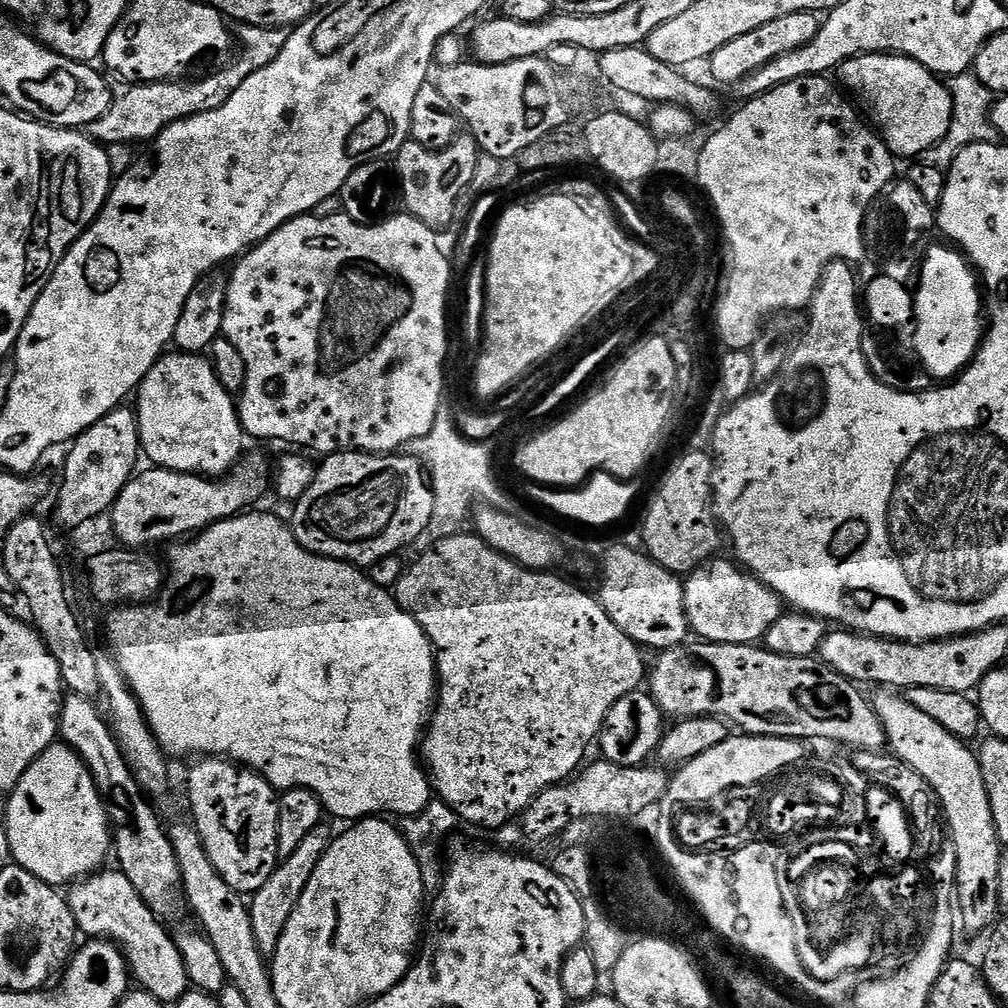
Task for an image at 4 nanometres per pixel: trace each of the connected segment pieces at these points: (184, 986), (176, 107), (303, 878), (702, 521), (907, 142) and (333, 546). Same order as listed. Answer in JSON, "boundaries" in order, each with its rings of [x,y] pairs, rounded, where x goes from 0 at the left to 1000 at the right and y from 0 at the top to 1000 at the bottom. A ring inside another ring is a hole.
{"boundaries":[[[[100,863],[74,874],[65,892],[75,912],[76,922],[84,930],[98,931],[115,938],[123,945],[130,967],[140,981],[157,990],[163,997],[174,997],[188,982],[185,958],[172,926],[167,926],[159,910],[154,909],[141,895],[137,883],[117,863]],[[163,920],[163,921],[162,921]]],[[[251,24],[239,25],[234,32],[236,46],[240,52],[240,70],[231,65],[217,68],[216,72],[194,83],[177,83],[178,80],[159,80],[153,83],[134,83],[128,79],[118,77],[110,80],[111,100],[109,109],[101,113],[92,123],[88,123],[85,131],[96,143],[108,145],[126,141],[128,144],[146,144],[154,140],[166,124],[174,120],[183,119],[185,116],[194,115],[196,112],[204,112],[214,109],[223,103],[225,97],[235,89],[242,77],[254,72],[280,52],[280,47],[287,41],[289,27],[254,27]]],[[[318,819],[308,823],[296,843],[288,851],[278,853],[274,862],[264,871],[264,879],[260,879],[255,885],[249,886],[246,906],[248,907],[248,919],[252,921],[252,935],[259,947],[263,950],[273,948],[276,942],[276,935],[280,931],[280,923],[284,923],[284,915],[288,915],[288,907],[296,899],[296,891],[300,891],[300,883],[304,883],[304,875],[308,875],[308,867],[312,867],[315,855],[319,855],[319,847],[329,838],[331,825],[324,819]]],[[[680,447],[680,452],[664,466],[651,488],[651,493],[643,500],[643,509],[639,512],[639,540],[642,551],[664,567],[682,568],[693,563],[695,560],[707,555],[714,544],[716,525],[706,507],[706,465],[708,456],[701,447]]],[[[860,52],[857,56],[844,56],[842,60],[835,61],[831,74],[834,79],[832,82],[838,88],[841,86],[861,106],[861,111],[865,114],[866,119],[864,122],[871,128],[872,134],[881,144],[886,156],[907,155],[905,157],[913,157],[917,150],[923,150],[932,143],[942,129],[944,101],[938,80],[928,71],[919,69],[919,65],[915,65],[903,58],[887,56],[880,52]]],[[[330,448],[320,453],[321,461],[313,465],[310,473],[310,480],[304,486],[304,490],[296,497],[293,497],[290,508],[290,516],[288,515],[288,523],[290,528],[296,534],[298,541],[305,548],[313,548],[316,552],[325,552],[329,556],[341,556],[345,560],[354,562],[370,562],[384,552],[392,552],[400,549],[400,544],[412,541],[416,532],[421,529],[423,522],[427,518],[427,514],[431,510],[431,490],[427,483],[426,477],[423,475],[422,465],[419,463],[418,457],[414,456],[412,451],[397,452],[401,450],[374,450],[371,448]]]]}

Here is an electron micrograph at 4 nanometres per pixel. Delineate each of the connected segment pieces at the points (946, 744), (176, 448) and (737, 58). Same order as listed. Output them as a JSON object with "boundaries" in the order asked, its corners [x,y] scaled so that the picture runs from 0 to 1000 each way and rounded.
{"boundaries":[[[[873,685],[867,690],[867,701],[881,733],[884,749],[894,759],[906,762],[912,773],[927,787],[937,801],[940,813],[942,841],[948,844],[947,896],[950,898],[950,913],[960,925],[976,925],[989,916],[994,902],[990,891],[990,859],[994,838],[988,820],[986,808],[982,804],[982,792],[978,788],[978,776],[974,772],[969,747],[959,737],[951,734],[942,724],[931,720],[927,712],[915,708],[901,695],[900,689],[889,685]]],[[[171,347],[160,353],[149,371],[145,371],[139,380],[134,397],[139,442],[142,451],[148,452],[154,463],[168,464],[170,468],[192,468],[195,472],[218,474],[229,469],[239,455],[243,447],[242,437],[244,438],[242,424],[238,421],[239,410],[234,409],[234,401],[230,398],[233,397],[231,390],[225,389],[220,379],[216,379],[216,371],[205,352]]],[[[793,12],[780,14],[780,18],[768,18],[768,22],[760,22],[760,26],[752,26],[752,30],[744,30],[744,34],[728,38],[728,42],[720,42],[716,50],[708,50],[708,54],[700,61],[702,71],[711,79],[711,84],[729,85],[736,81],[736,77],[740,77],[740,73],[756,69],[760,62],[768,62],[768,58],[776,58],[776,54],[784,54],[784,50],[800,46],[808,38],[808,34],[812,34],[814,23],[814,17],[808,12]]]]}

